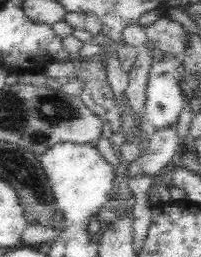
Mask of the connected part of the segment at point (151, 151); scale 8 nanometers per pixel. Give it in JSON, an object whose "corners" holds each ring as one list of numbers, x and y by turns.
{"corners":[[175,126,158,130,149,137,147,146,144,146,142,156,127,163,130,176,139,170,146,170,151,176,155,176,163,166,167,166,180,153]]}

